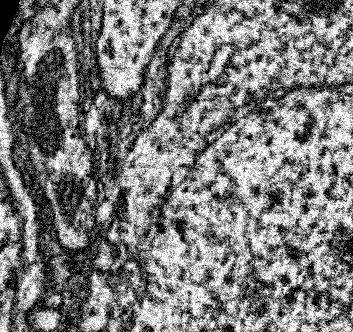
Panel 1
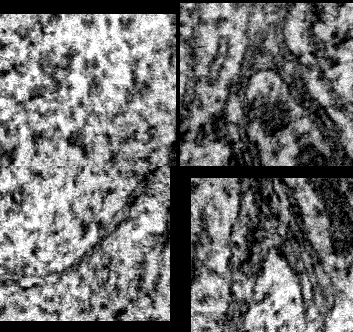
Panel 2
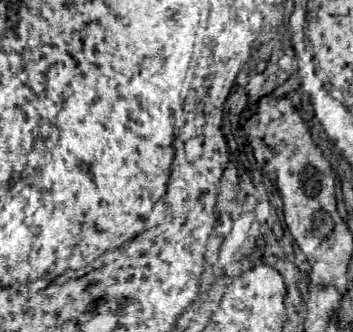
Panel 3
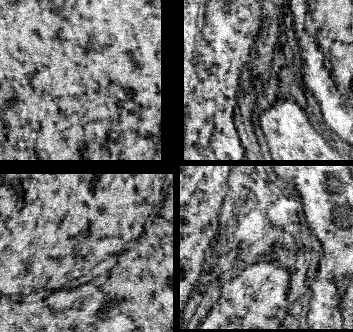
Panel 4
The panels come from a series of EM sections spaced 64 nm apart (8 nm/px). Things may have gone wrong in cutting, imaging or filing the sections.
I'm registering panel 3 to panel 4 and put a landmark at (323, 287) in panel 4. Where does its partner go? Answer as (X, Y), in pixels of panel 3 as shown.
(316, 298)

